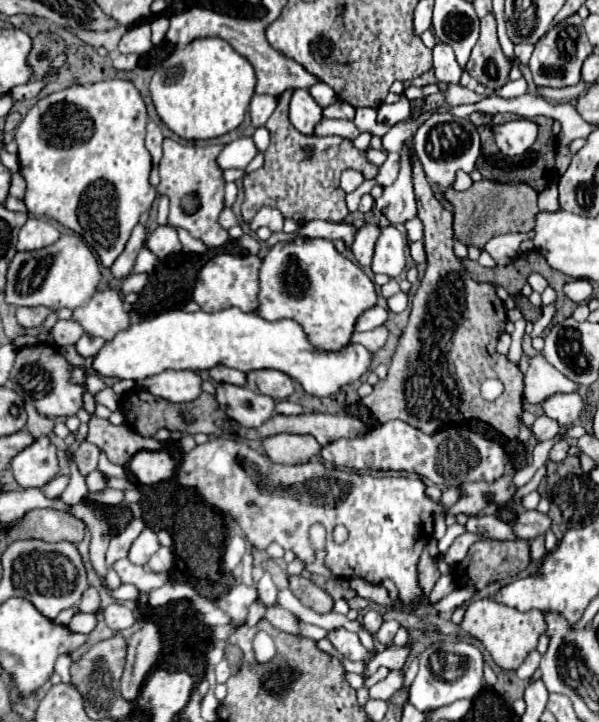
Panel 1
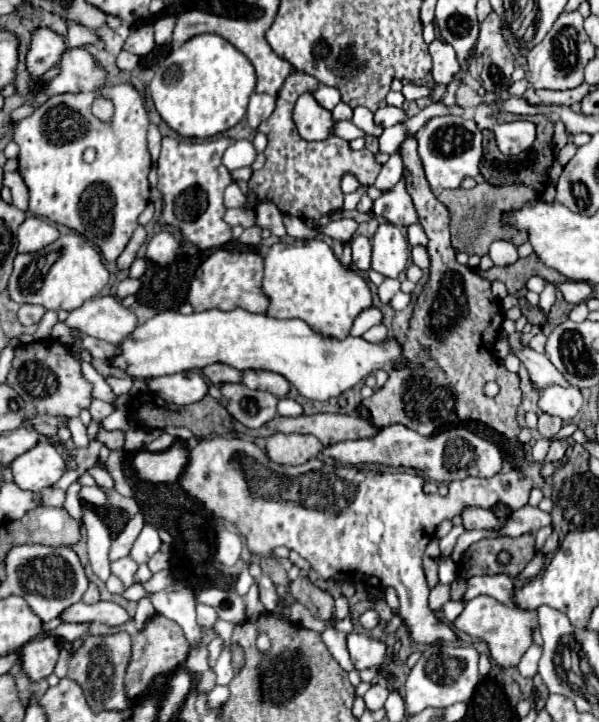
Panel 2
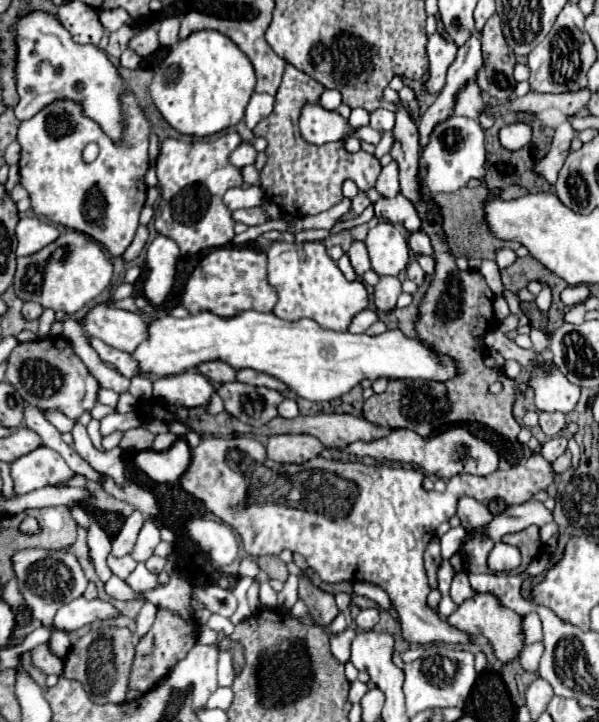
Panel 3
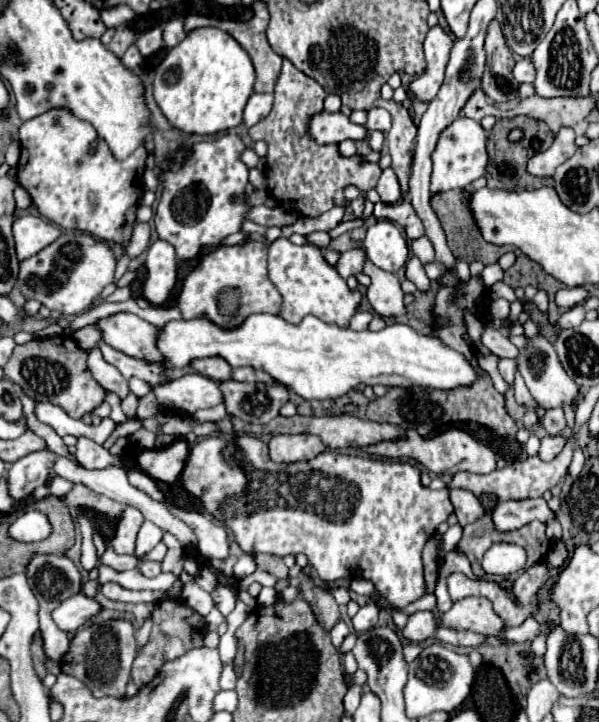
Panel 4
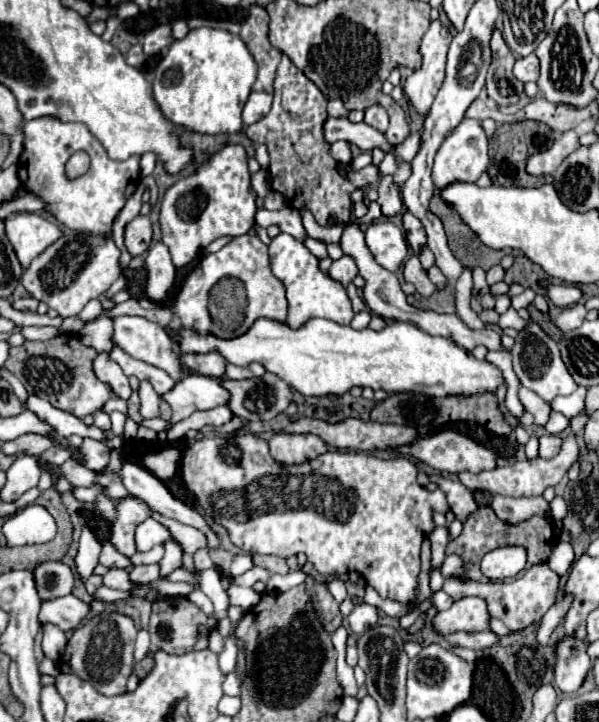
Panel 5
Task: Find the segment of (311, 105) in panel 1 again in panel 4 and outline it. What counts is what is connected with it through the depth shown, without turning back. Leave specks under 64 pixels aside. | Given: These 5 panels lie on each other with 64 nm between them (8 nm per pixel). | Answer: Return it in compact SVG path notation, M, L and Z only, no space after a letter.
M322 110L320 114L312 114L312 118L308 118L308 134L320 144L338 144L348 138L364 140L366 128L352 124L342 112Z

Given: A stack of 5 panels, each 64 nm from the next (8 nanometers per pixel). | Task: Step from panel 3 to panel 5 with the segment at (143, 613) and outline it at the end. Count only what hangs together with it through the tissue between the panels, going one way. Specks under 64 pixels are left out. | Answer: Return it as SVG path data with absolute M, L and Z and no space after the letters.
M138 630L138 638L136 638L136 650L134 650L134 660L142 660L148 652L148 646L150 646L150 634L148 630Z

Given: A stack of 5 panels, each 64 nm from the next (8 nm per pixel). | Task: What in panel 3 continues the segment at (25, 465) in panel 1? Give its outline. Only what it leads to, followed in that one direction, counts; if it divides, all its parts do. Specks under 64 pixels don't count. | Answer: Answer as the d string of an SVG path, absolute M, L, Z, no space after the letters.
M40 446L30 454L20 456L10 464L10 468L16 494L26 494L36 488L58 484L74 476L64 458L48 446Z

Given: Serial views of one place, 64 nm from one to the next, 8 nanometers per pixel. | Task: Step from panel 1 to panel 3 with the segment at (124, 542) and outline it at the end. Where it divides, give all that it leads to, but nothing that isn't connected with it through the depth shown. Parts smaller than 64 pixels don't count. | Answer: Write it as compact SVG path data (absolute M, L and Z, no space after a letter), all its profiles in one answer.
M134 510L132 516L126 518L126 522L124 522L122 530L118 532L118 536L112 540L112 556L120 558L120 556L126 556L126 554L132 552L142 524L144 524L144 514Z

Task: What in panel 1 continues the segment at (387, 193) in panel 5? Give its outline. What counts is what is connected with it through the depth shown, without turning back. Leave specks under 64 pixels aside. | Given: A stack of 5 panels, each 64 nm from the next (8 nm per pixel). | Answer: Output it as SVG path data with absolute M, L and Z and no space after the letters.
M388 152L388 158L386 158L386 162L380 166L378 176L376 176L378 184L380 184L380 186L390 186L390 184L396 180L398 170L400 170L400 154Z

